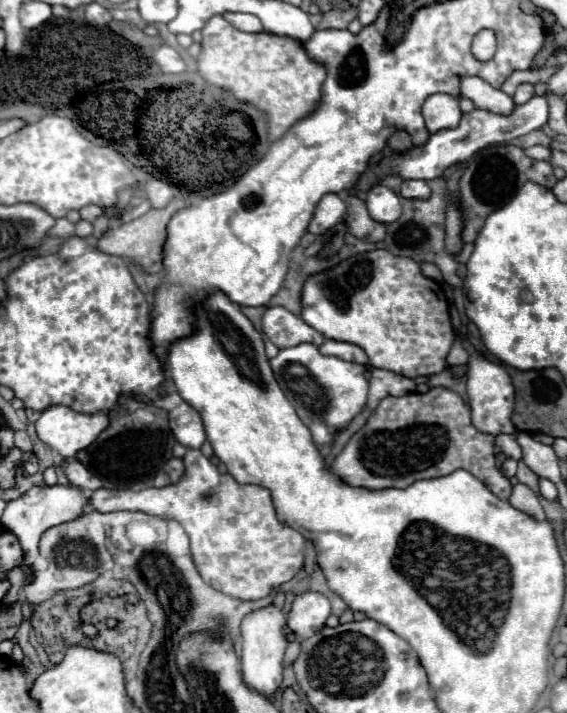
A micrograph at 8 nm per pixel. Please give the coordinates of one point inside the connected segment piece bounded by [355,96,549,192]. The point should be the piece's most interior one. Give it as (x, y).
(480, 128)

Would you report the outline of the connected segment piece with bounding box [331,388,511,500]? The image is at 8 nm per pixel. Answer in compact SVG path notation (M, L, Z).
M431 388L427 394L405 394L405 396L387 396L379 402L379 406L373 410L369 420L361 430L357 430L345 448L335 456L331 470L351 486L363 486L371 490L381 488L407 488L409 484L423 480L423 478L439 478L447 476L459 468L471 472L475 478L479 478L495 496L507 500L511 494L511 482L501 474L501 470L495 466L495 454L493 454L493 436L479 432L471 424L471 412L469 406L451 390L447 388Z

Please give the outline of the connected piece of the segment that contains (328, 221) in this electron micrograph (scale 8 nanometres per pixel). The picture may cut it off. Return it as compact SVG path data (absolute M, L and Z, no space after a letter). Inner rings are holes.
M325 194L321 198L321 202L317 204L315 214L309 222L309 232L315 236L327 232L331 226L335 226L339 220L343 220L345 212L347 212L345 202L337 194Z

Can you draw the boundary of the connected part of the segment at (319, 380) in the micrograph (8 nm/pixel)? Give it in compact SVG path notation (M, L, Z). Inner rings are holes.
M313 344L283 348L275 358L269 360L269 364L283 394L293 404L297 416L311 430L313 440L319 446L331 442L331 438L341 428L345 428L367 402L369 382L365 378L365 366L345 362L333 356L323 356Z

